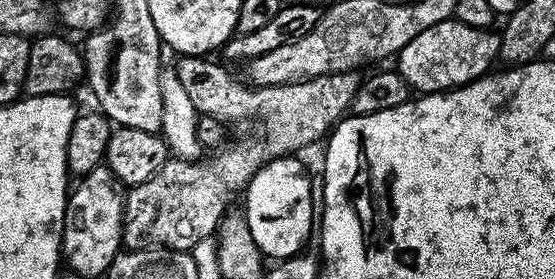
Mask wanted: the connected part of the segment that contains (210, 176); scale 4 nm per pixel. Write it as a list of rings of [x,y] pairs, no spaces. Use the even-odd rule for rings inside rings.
[[[183,56],[178,59],[179,66],[174,67],[175,75],[185,84],[185,93],[197,104],[200,115],[208,114],[219,122],[230,124],[242,118],[256,118],[263,125],[267,138],[247,138],[240,146],[231,146],[220,152],[216,158],[208,162],[196,160],[184,162],[175,160],[169,168],[156,172],[152,178],[139,186],[130,187],[125,194],[123,207],[123,240],[127,250],[145,250],[152,246],[168,250],[194,251],[198,242],[214,235],[219,229],[219,221],[228,213],[227,194],[242,195],[253,180],[253,176],[267,162],[274,158],[285,158],[298,155],[298,150],[311,146],[315,141],[326,139],[331,131],[339,125],[341,119],[350,111],[353,96],[357,96],[361,78],[354,70],[346,70],[340,74],[322,74],[316,78],[305,78],[302,82],[286,82],[284,86],[253,86],[246,81],[234,78],[226,65],[218,66],[207,56]]]

